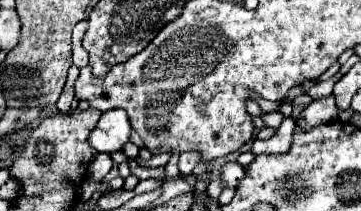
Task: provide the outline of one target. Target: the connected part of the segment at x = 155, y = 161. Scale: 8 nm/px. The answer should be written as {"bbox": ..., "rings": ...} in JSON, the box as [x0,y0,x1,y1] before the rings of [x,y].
{"bbox":[137,151,171,167],"rings":[[[165,151],[165,153],[155,153],[149,161],[141,161],[141,159],[137,159],[137,161],[139,161],[139,165],[145,165],[145,167],[159,167],[159,165],[167,165],[169,157],[171,157],[171,153]]]}

